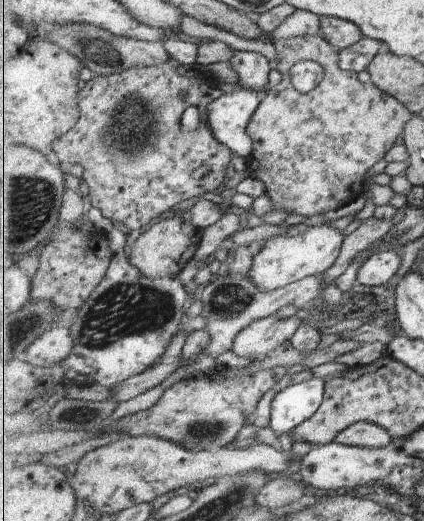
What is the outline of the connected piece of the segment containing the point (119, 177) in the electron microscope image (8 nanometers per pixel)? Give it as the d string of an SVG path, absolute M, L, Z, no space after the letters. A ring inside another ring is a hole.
M175 58L157 68L135 67L109 76L97 75L80 90L80 120L55 141L54 149L63 162L82 165L82 178L89 188L91 206L98 208L103 217L129 230L147 227L153 218L159 220L161 214L173 210L171 208L188 195L213 192L228 178L231 158L235 154L225 143L217 140L207 116L207 106L223 94L213 82L182 75ZM189 106L197 108L200 122L191 133L193 138L183 139L181 120Z

